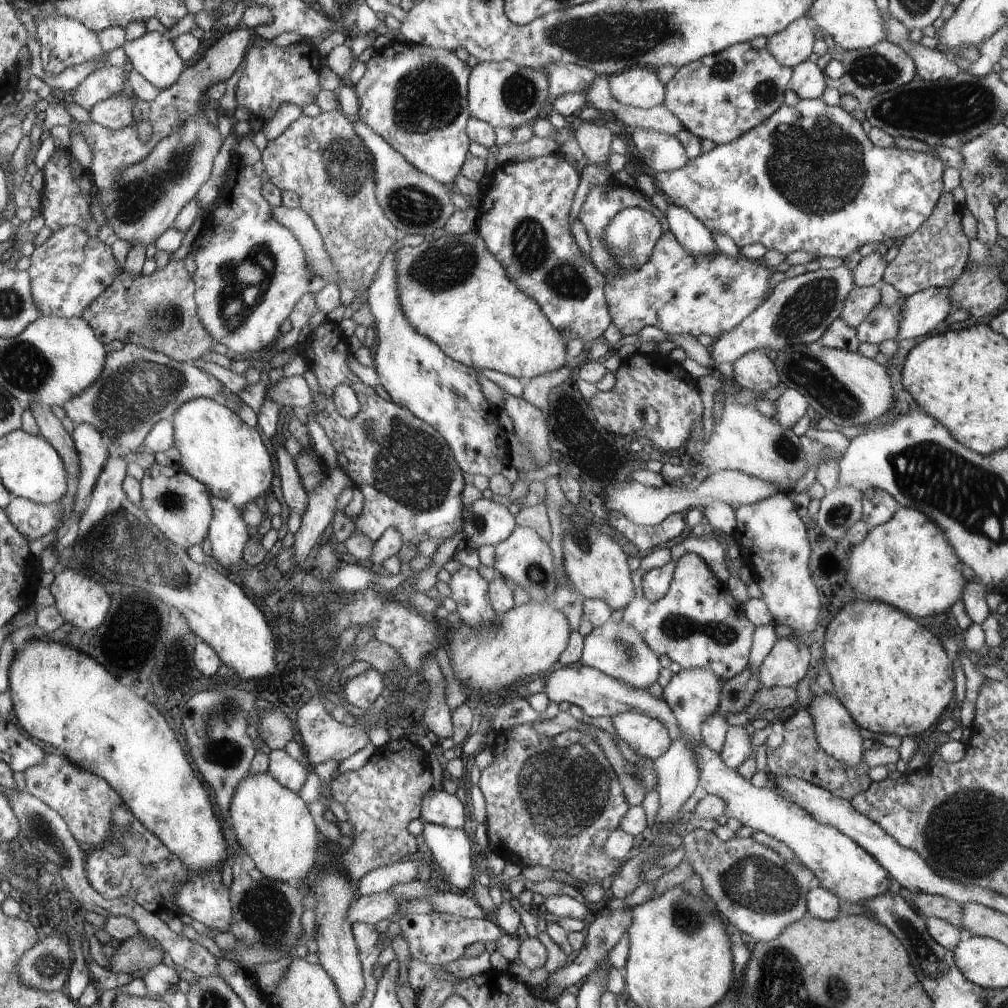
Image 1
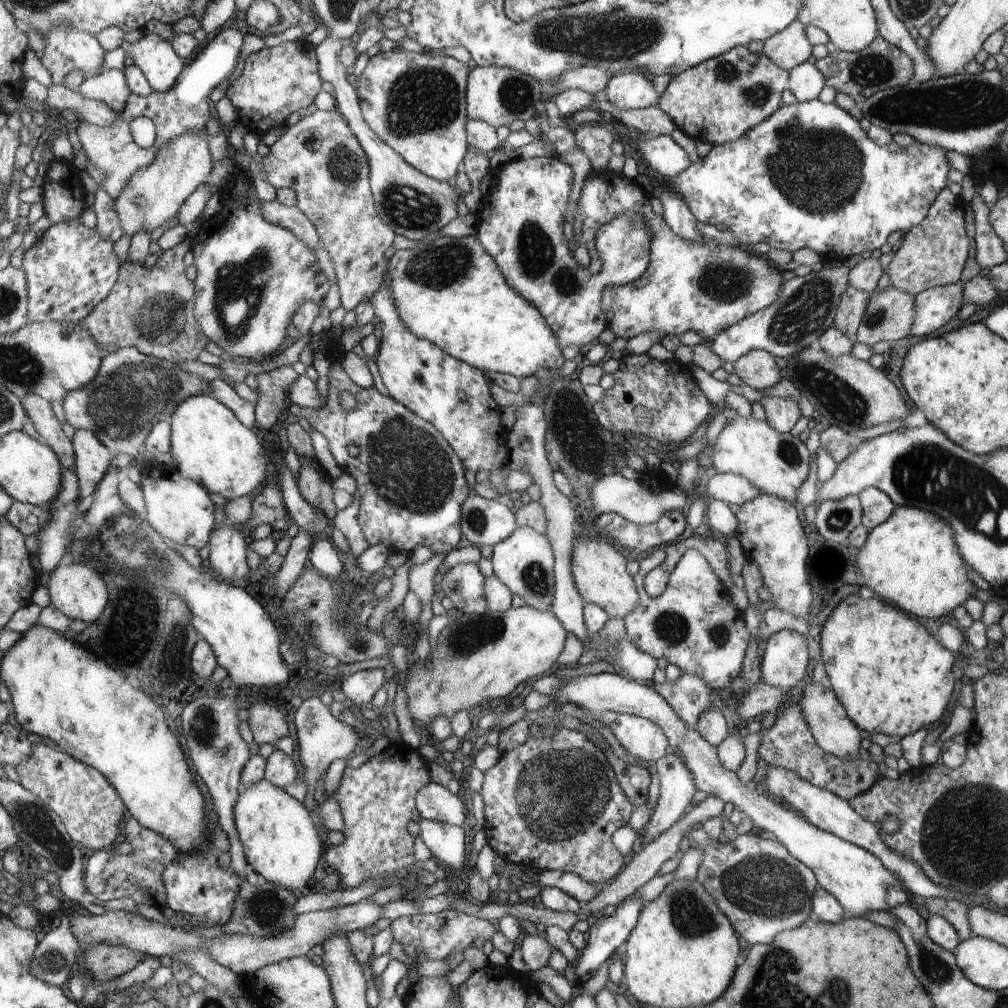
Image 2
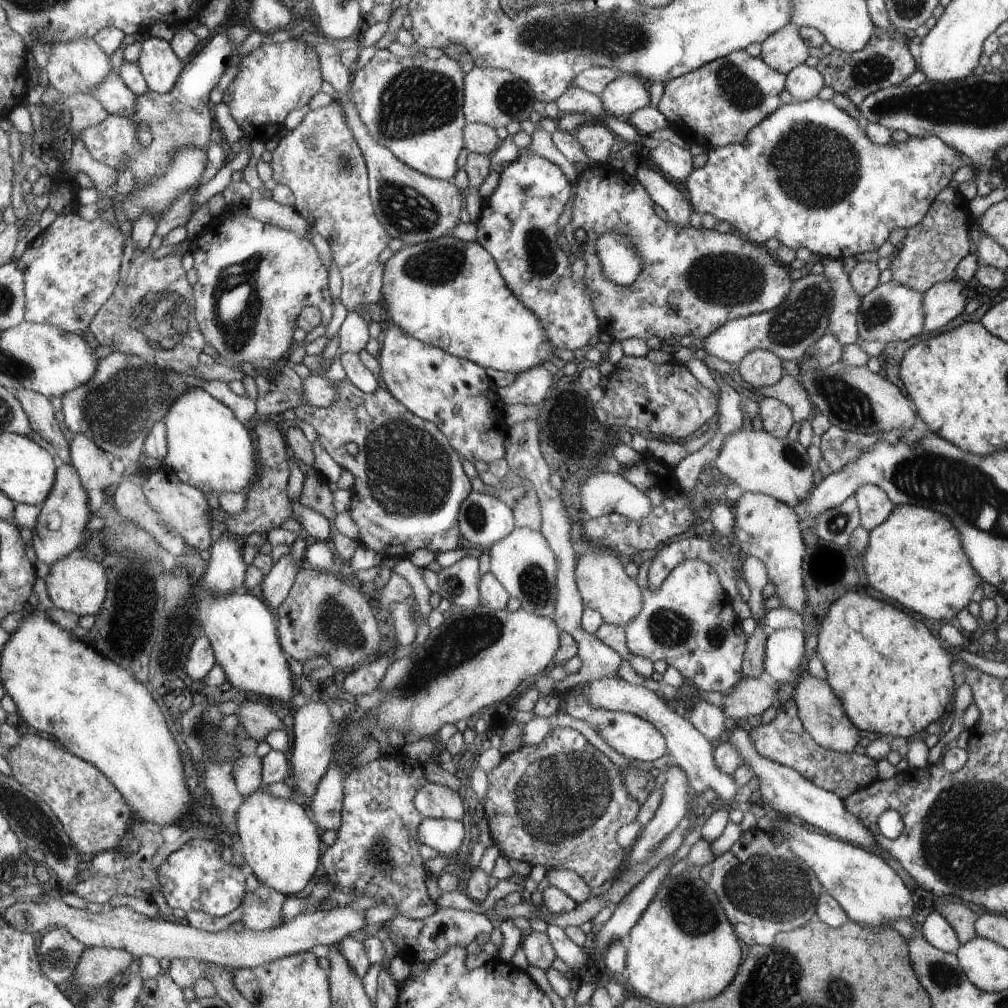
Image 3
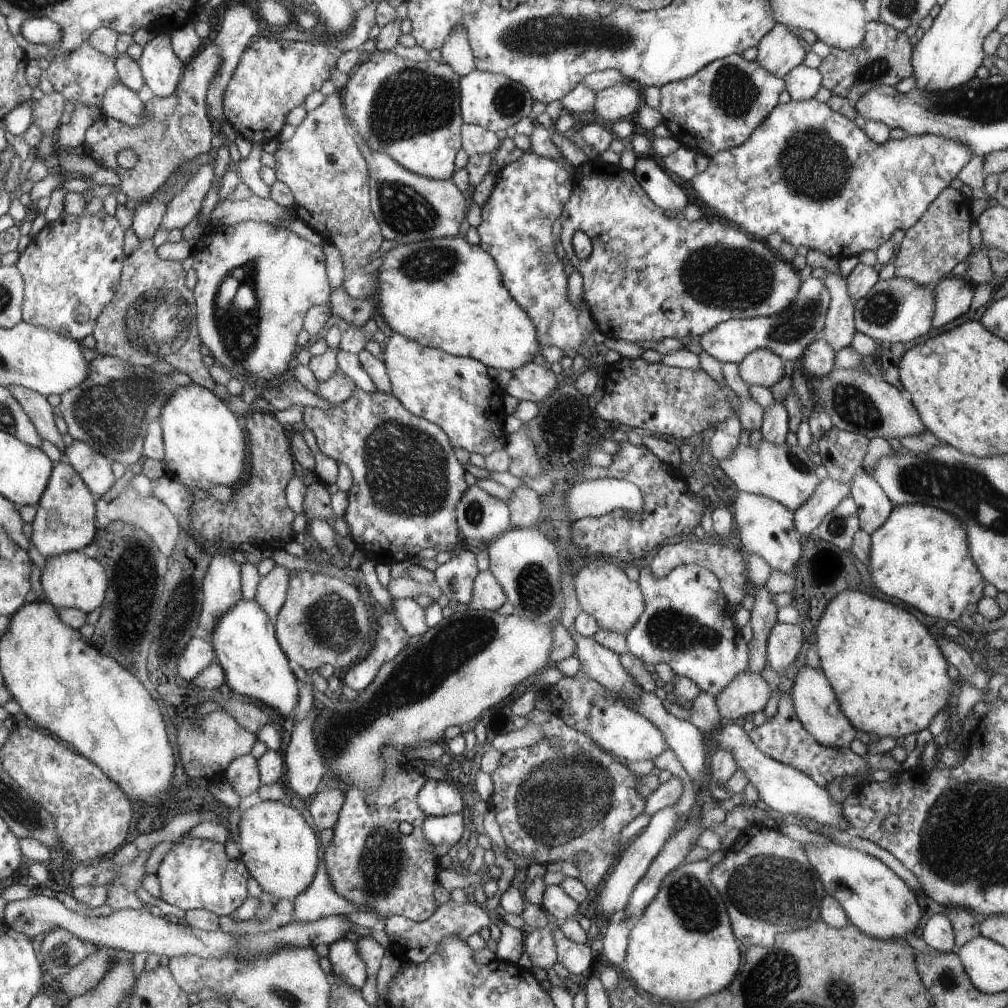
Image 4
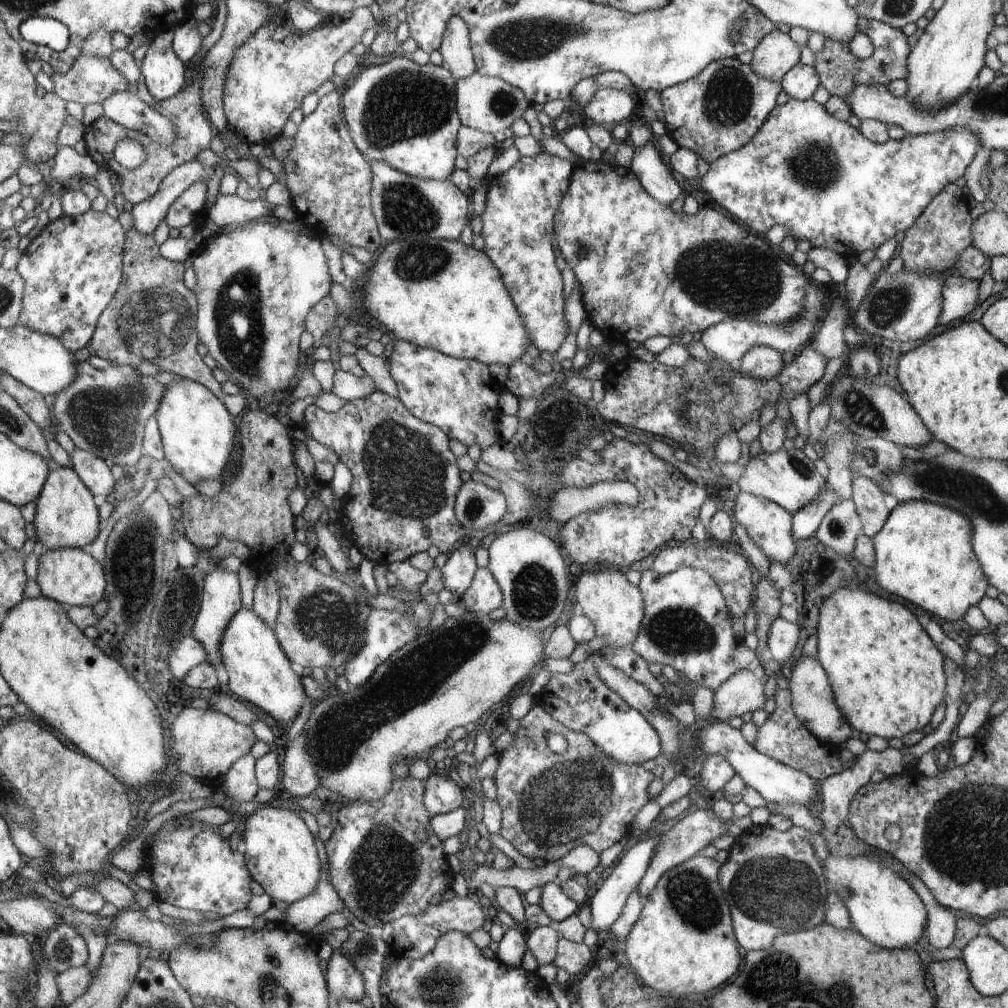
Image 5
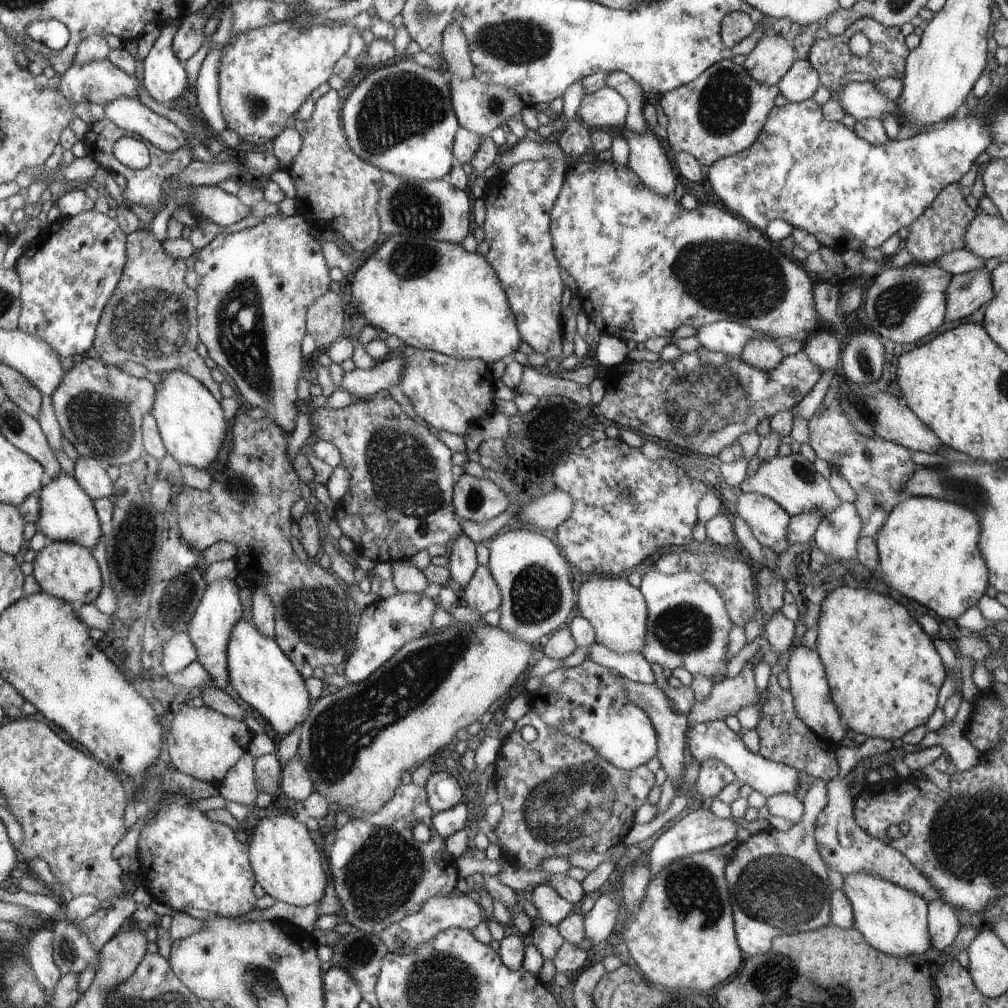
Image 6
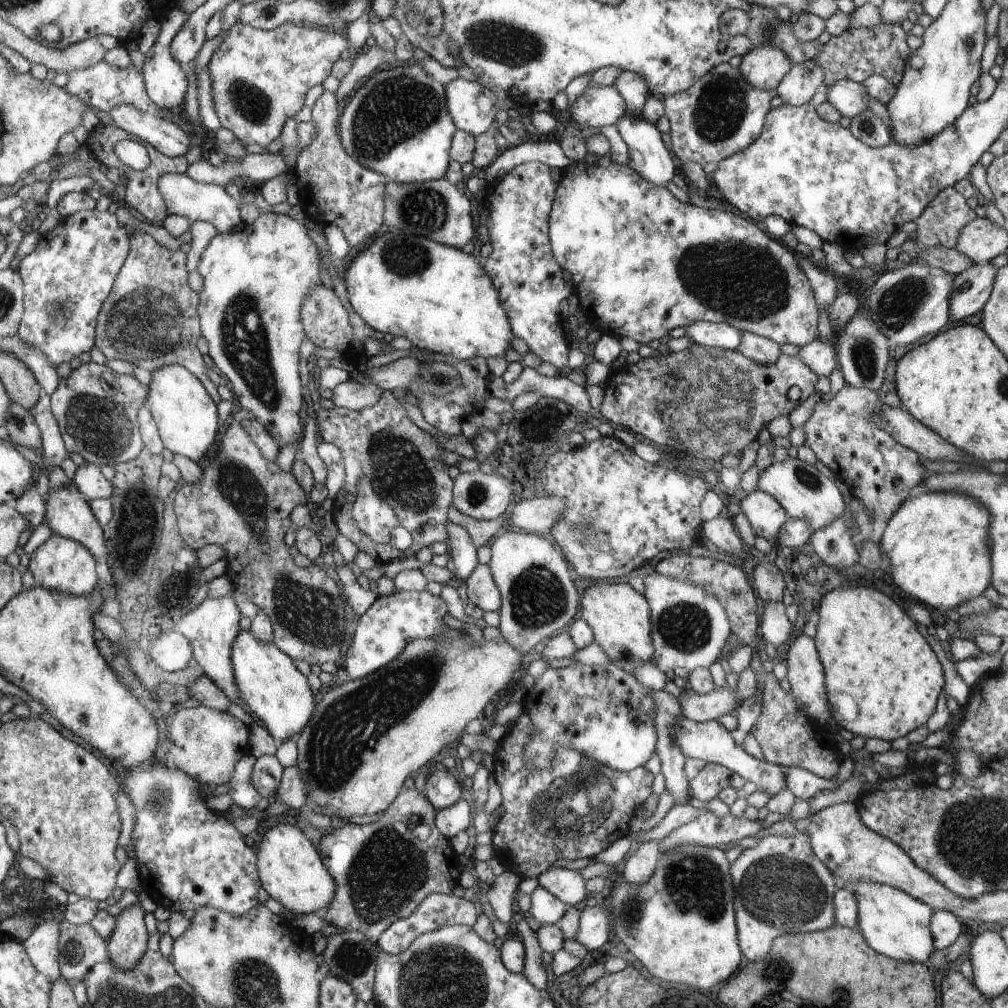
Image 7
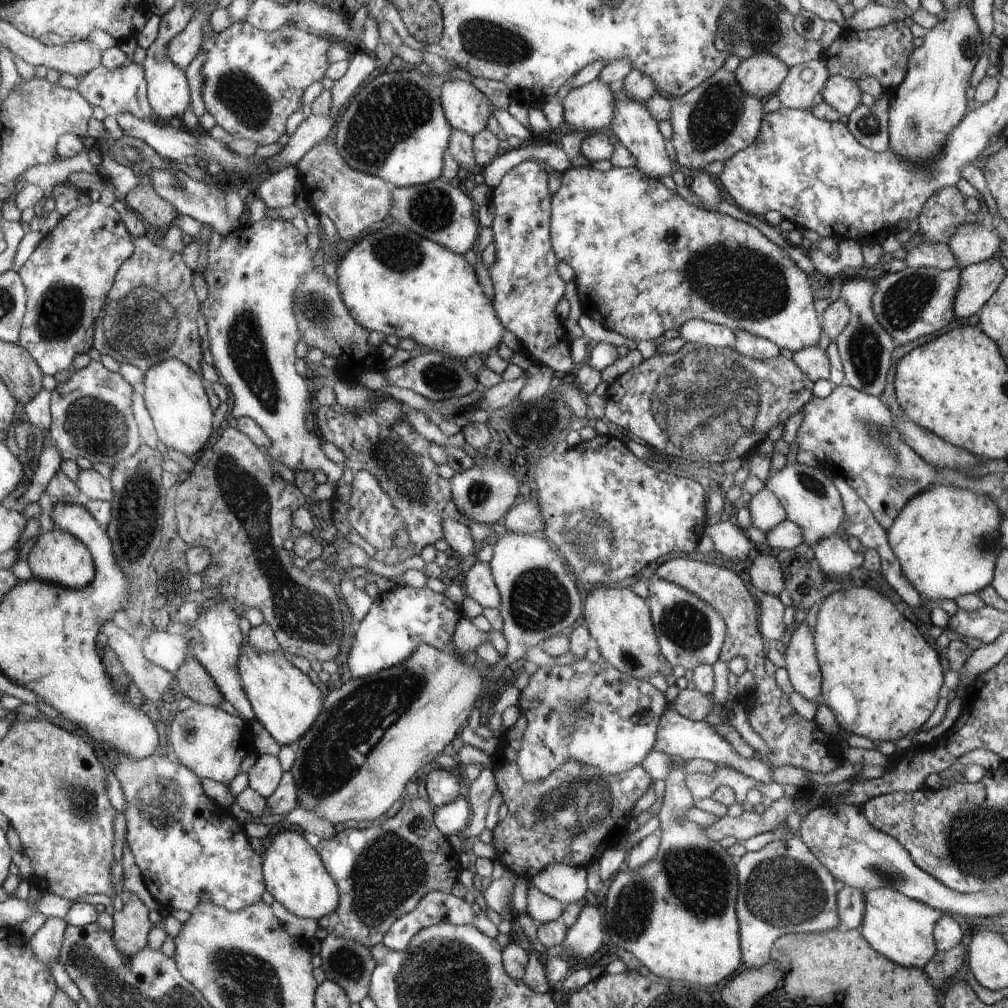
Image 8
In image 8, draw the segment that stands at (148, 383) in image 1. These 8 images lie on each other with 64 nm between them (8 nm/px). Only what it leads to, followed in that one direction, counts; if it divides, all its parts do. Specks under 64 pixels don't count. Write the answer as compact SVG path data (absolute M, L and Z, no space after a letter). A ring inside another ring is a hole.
M91 360L88 366L78 371L72 371L71 378L65 383L57 383L57 388L51 391L52 424L43 434L44 443L41 450L55 447L61 452L63 460L74 461L76 458L86 458L92 464L103 462L109 467L131 457L139 450L144 441L140 436L140 426L133 412L133 396L136 394L119 373L107 369L100 361Z

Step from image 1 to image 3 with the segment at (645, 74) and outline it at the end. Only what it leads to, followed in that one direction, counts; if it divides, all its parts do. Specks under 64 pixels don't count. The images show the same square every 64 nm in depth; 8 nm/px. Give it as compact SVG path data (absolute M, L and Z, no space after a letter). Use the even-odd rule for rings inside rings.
M622 74L610 82L599 96L601 106L616 119L624 119L640 108L650 106L649 83L642 76Z

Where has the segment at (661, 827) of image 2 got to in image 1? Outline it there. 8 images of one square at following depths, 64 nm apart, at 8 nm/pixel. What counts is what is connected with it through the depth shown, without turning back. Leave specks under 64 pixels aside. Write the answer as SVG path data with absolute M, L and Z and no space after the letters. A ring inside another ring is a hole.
M681 669L671 678L671 681L663 688L663 699L674 711L674 716L681 728L681 735L673 741L672 746L664 755L656 760L655 769L659 794L659 809L655 816L656 825L669 825L668 820L677 816L682 806L700 783L700 765L697 764L697 752L700 750L704 738L702 726L710 715L720 711L720 700L724 692L724 684L716 673L704 669Z

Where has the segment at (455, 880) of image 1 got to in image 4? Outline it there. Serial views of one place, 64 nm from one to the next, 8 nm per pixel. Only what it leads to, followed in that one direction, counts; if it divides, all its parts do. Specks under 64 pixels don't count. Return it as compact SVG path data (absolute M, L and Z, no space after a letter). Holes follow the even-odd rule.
M452 814L452 816L430 816L424 823L424 834L426 840L435 846L451 846L460 840L464 832L463 814Z

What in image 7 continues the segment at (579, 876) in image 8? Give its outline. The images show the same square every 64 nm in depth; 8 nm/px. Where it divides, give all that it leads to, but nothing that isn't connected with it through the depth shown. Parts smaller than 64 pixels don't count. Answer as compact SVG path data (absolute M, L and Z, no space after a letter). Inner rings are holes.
M550 867L535 879L542 888L549 890L570 907L576 906L590 895L586 890L586 881L578 869Z

